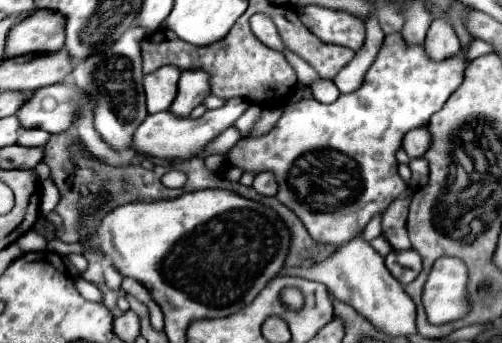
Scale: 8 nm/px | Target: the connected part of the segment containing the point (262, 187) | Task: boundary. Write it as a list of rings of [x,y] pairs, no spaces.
[[[261,172],[255,176],[253,188],[263,196],[275,196],[277,194],[277,182],[273,180],[271,172]]]

